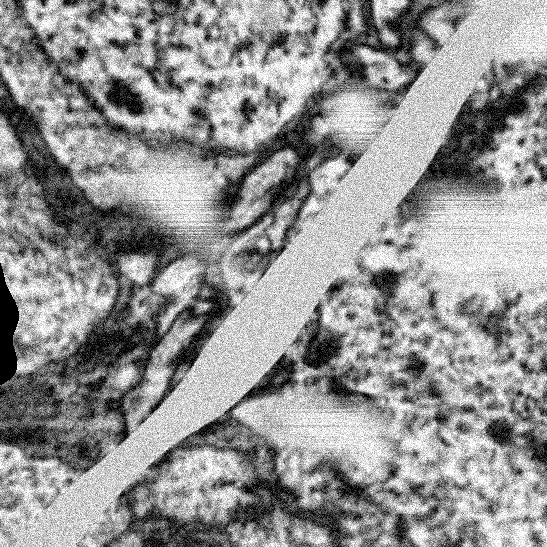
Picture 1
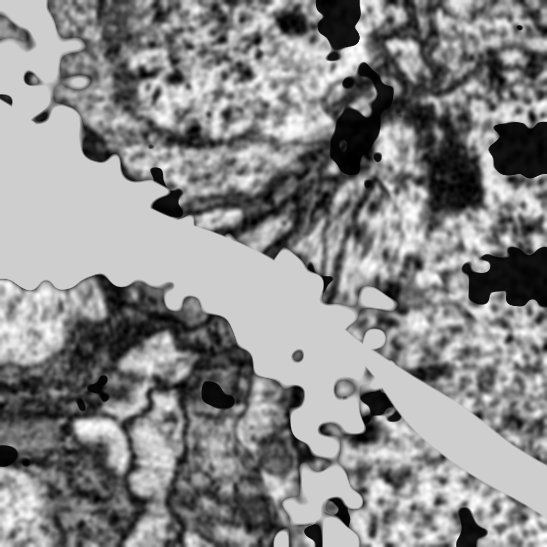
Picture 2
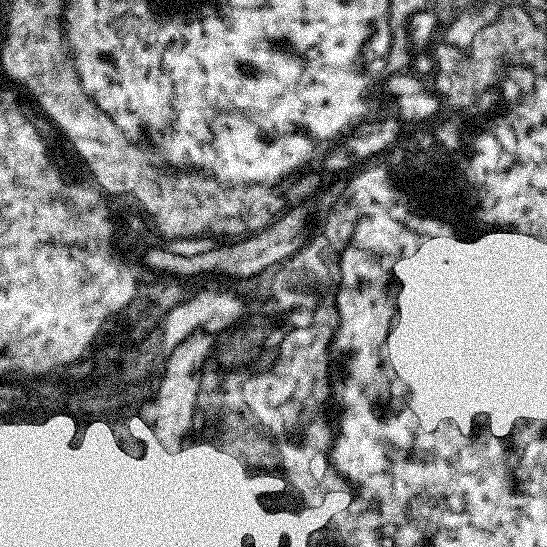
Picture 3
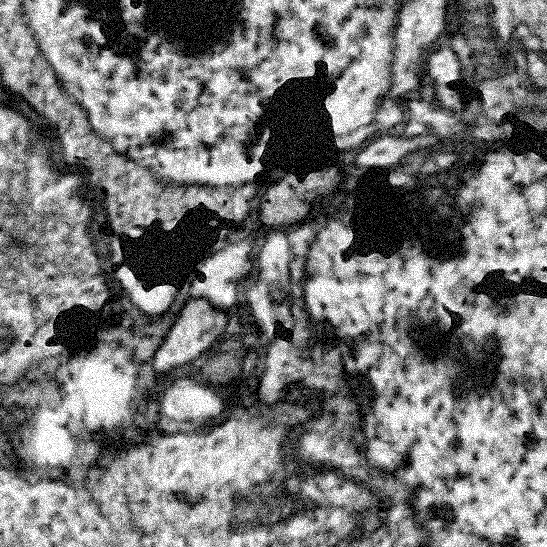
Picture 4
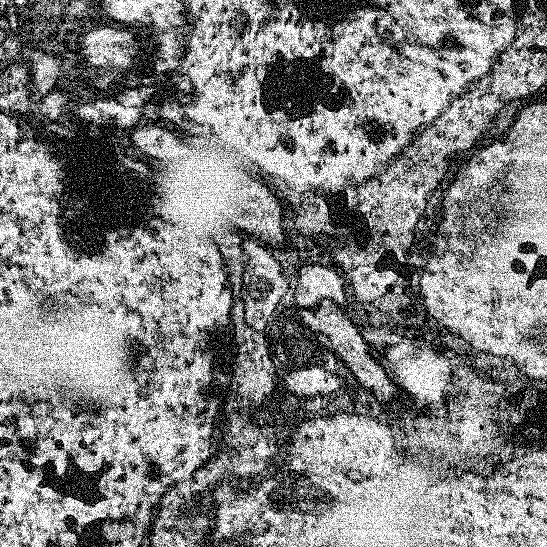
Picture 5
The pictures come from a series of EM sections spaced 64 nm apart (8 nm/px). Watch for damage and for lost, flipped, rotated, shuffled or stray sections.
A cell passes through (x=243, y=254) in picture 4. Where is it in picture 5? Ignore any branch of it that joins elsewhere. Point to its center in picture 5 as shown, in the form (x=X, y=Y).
(x=317, y=283)

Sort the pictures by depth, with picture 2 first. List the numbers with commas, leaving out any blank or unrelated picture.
2, 3, 1, 5, 4

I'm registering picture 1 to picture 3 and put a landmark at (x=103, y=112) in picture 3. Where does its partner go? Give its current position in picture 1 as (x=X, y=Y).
(x=68, y=81)

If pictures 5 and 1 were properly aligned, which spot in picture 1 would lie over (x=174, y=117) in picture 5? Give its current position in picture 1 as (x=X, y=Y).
(x=347, y=78)

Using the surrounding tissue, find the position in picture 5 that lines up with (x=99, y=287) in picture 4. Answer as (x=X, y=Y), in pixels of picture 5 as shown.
(x=428, y=278)

